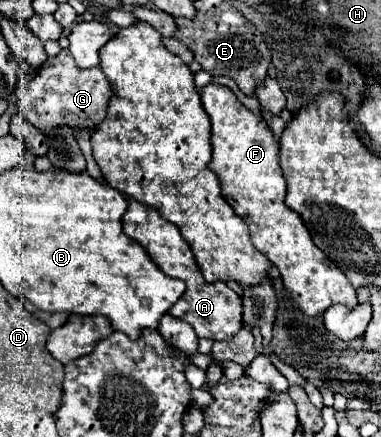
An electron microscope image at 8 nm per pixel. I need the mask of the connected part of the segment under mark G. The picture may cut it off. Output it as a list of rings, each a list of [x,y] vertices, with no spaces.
[[[62,49],[56,57],[48,57],[40,67],[38,75],[26,83],[26,93],[20,97],[20,113],[38,127],[44,135],[54,135],[58,127],[70,125],[74,137],[80,135],[82,129],[96,131],[106,117],[106,107],[112,97],[112,87],[108,77],[100,71],[100,67],[82,69],[74,63],[74,57],[68,49]]]

